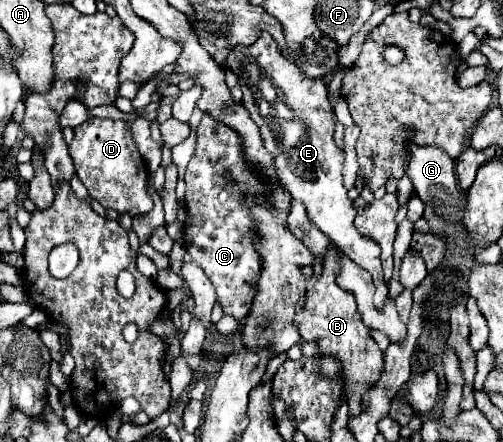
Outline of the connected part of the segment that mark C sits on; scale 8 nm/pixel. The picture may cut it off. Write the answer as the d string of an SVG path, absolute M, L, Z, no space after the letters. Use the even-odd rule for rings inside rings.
M205 114L195 136L195 152L185 172L185 208L189 214L187 222L183 224L185 248L193 262L199 264L213 282L223 314L243 320L249 314L261 272L261 258L253 246L255 222L243 204L243 196L263 194L269 186L253 170L247 170L241 152L241 140L235 130L215 122ZM225 174L233 176L233 184L223 178Z

